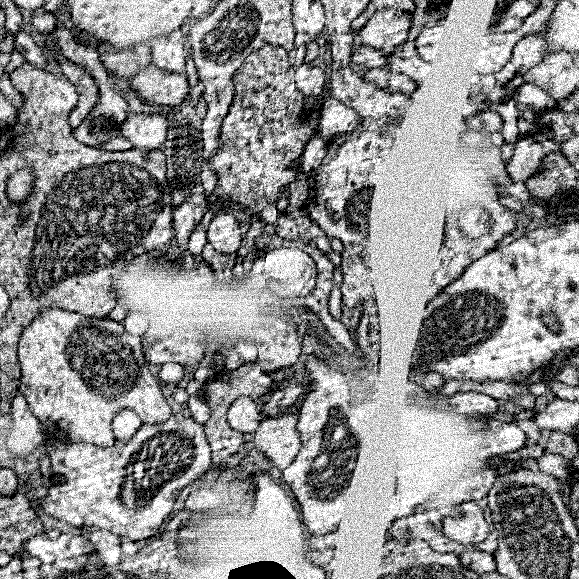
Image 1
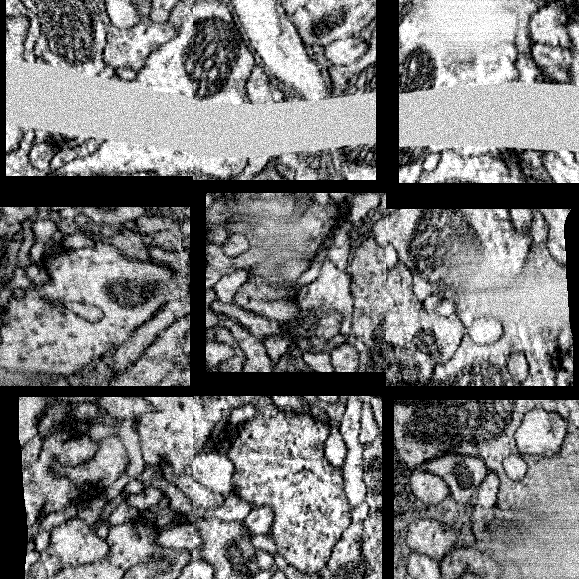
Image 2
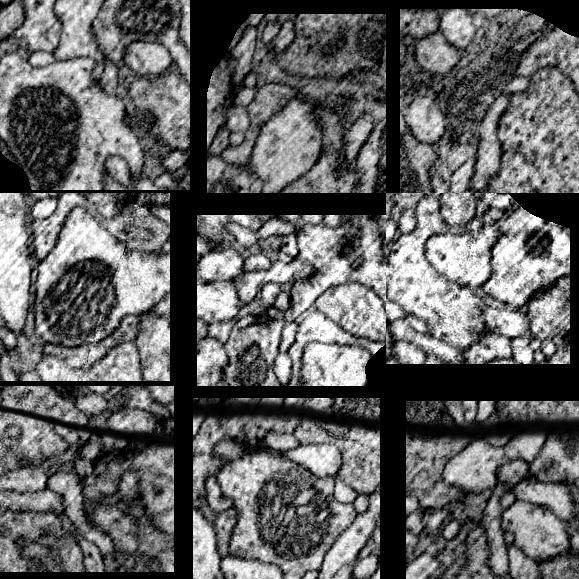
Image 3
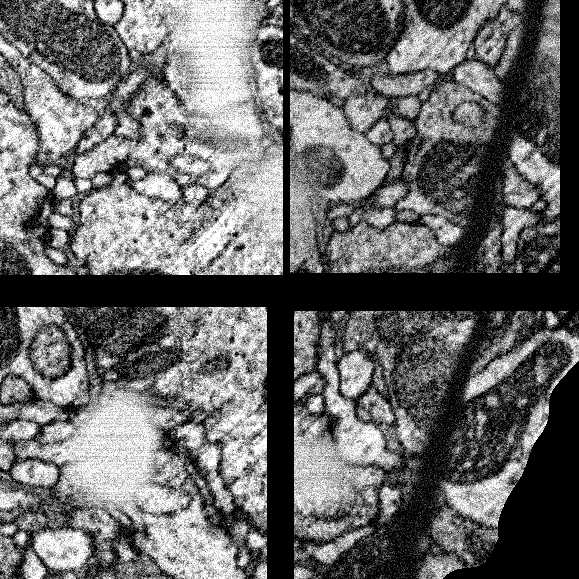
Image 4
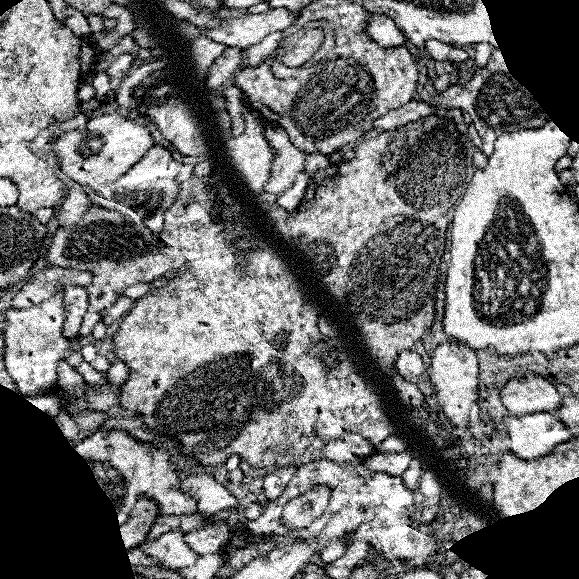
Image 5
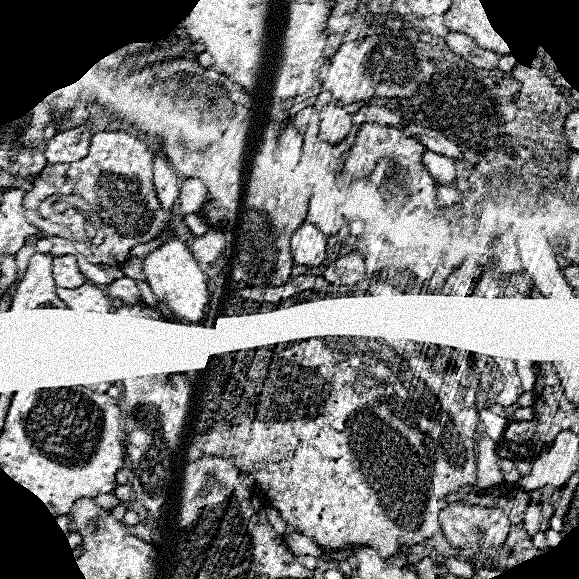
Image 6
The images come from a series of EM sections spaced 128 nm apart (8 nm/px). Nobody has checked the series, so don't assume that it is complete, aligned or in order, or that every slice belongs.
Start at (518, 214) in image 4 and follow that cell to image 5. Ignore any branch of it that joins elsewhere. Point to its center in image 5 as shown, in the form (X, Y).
(483, 52)

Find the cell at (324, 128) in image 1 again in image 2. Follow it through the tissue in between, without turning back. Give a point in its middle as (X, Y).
(214, 470)

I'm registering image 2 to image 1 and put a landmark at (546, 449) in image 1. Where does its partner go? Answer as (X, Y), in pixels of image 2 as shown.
(53, 151)

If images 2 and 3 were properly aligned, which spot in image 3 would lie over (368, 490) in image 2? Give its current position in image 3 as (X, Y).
(471, 127)

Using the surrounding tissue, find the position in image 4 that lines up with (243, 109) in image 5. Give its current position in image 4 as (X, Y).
(406, 128)

